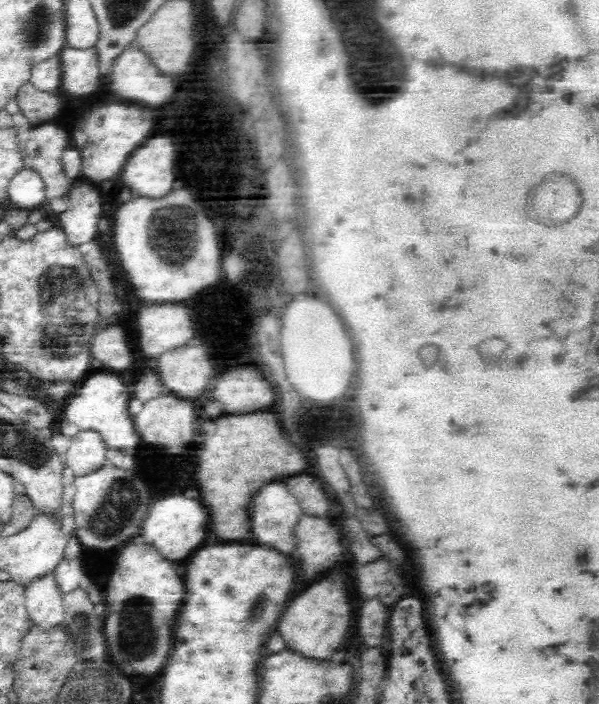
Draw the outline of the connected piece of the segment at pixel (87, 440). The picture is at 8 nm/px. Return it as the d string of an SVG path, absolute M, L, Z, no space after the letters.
M80 431L72 437L70 447L66 449L66 465L74 476L86 476L106 464L106 451L107 448L97 432Z

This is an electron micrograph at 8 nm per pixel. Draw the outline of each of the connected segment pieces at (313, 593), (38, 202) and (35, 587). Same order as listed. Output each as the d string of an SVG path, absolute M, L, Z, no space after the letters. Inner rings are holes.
M336 574L324 580L314 580L314 584L306 592L302 592L300 596L293 595L294 600L289 601L276 626L286 648L312 660L320 660L320 662L328 660L342 646L346 628L350 626L352 620L350 612L356 608L356 606L350 608L350 602L346 600L349 595L346 584Z
M24 166L10 179L7 195L18 208L42 208L47 204L45 184L41 176Z
M53 574L36 579L25 587L23 603L33 626L50 631L64 620L62 594L53 581Z

